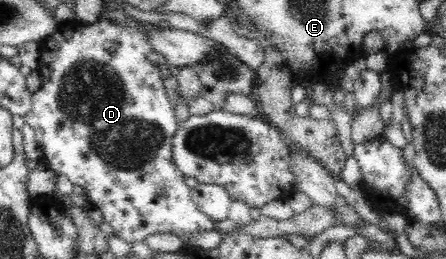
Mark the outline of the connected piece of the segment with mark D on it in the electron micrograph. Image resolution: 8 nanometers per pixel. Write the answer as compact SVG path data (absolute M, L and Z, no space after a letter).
M100 18L95 24L87 25L81 22L71 22L59 24L58 29L49 38L40 42L41 54L39 66L37 68L41 86L39 90L31 95L31 110L24 114L24 124L29 124L35 132L35 138L39 143L40 151L43 153L46 168L53 170L55 175L63 175L69 179L72 185L80 186L86 191L88 201L99 208L104 215L104 220L111 226L113 233L127 243L144 242L147 236L153 234L175 234L182 235L198 232L216 230L217 221L209 219L203 212L197 209L191 195L191 189L185 184L183 174L179 173L175 162L173 162L172 138L179 128L175 118L175 109L167 97L167 90L163 87L158 64L152 63L147 59L147 53L153 51L146 39L146 34L153 28L168 29L169 27L155 26L154 24L137 24L137 26L121 26L113 24L107 19Z

